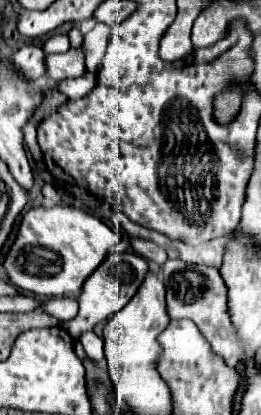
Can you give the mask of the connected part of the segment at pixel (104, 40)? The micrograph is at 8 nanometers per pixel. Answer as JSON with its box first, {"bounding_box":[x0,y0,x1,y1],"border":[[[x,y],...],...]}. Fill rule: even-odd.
{"bounding_box":[84,22,112,72],"border":[[[98,22],[88,34],[84,34],[84,48],[86,48],[86,68],[88,72],[96,72],[98,64],[102,62],[108,44],[112,42],[112,32],[108,24]]]}

